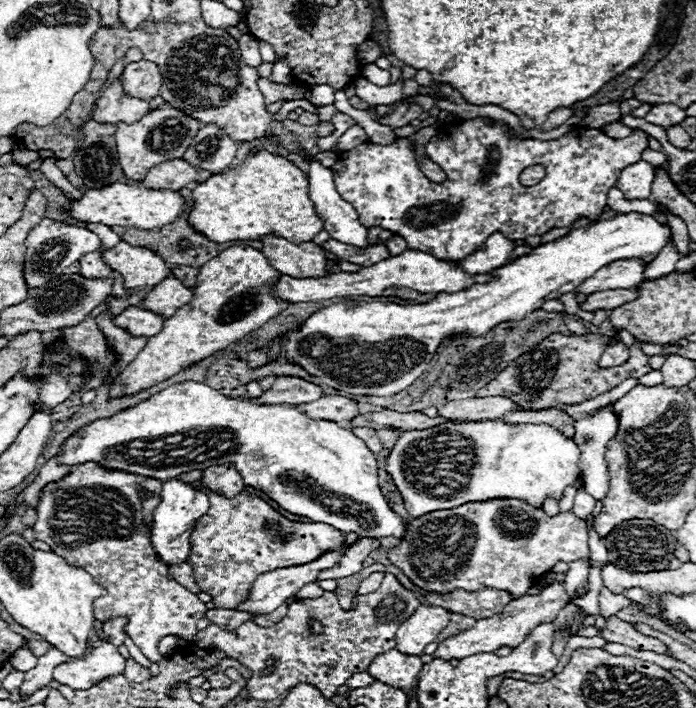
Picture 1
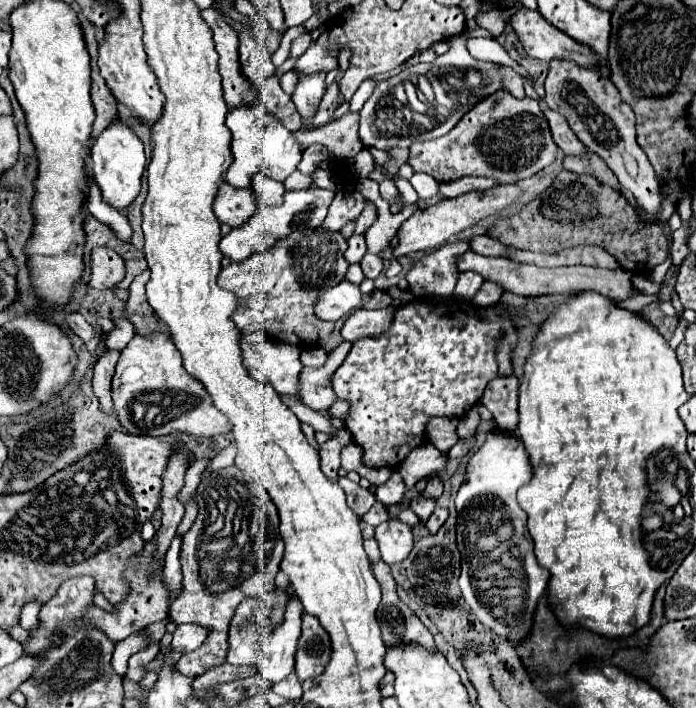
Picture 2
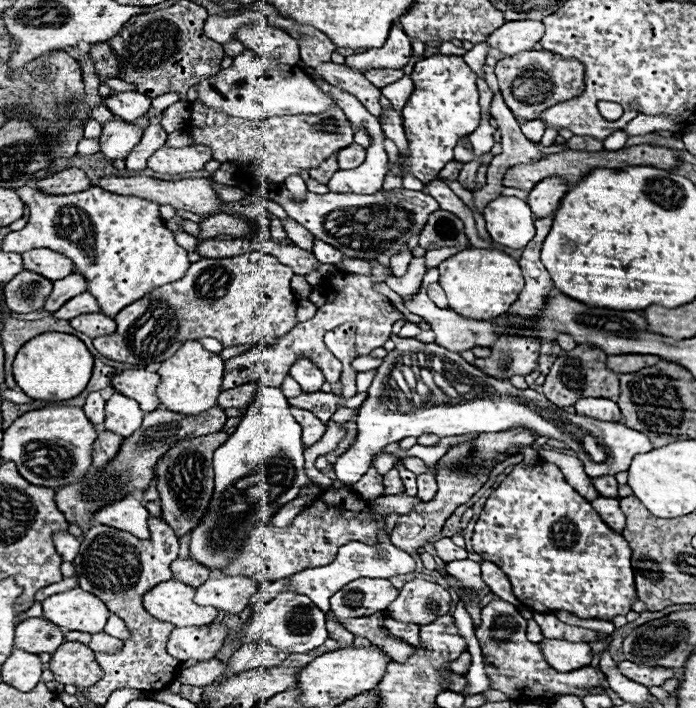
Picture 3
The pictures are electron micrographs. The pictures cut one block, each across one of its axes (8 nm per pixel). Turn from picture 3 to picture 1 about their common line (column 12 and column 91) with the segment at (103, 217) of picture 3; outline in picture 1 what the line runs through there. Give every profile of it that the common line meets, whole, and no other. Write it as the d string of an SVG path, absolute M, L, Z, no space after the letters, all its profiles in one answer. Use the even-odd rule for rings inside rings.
M42 218L40 224L36 224L32 228L32 232L26 238L26 262L24 262L24 278L28 288L38 288L42 284L46 284L48 280L54 278L54 274L62 274L64 268L68 268L70 264L78 262L84 254L88 252L96 252L102 248L102 240L98 238L98 234L86 230L86 228L78 228L60 220L50 220L50 218Z

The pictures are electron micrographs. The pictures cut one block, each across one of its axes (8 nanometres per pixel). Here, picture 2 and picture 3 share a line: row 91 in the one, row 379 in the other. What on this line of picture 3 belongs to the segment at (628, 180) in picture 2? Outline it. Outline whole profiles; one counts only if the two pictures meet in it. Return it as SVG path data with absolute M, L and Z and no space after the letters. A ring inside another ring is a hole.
M578 344L574 350L556 358L542 388L544 396L550 402L554 402L558 408L568 408L582 396L606 396L616 400L620 384L618 384L618 374L606 368L606 354L600 348L594 348L592 344Z

